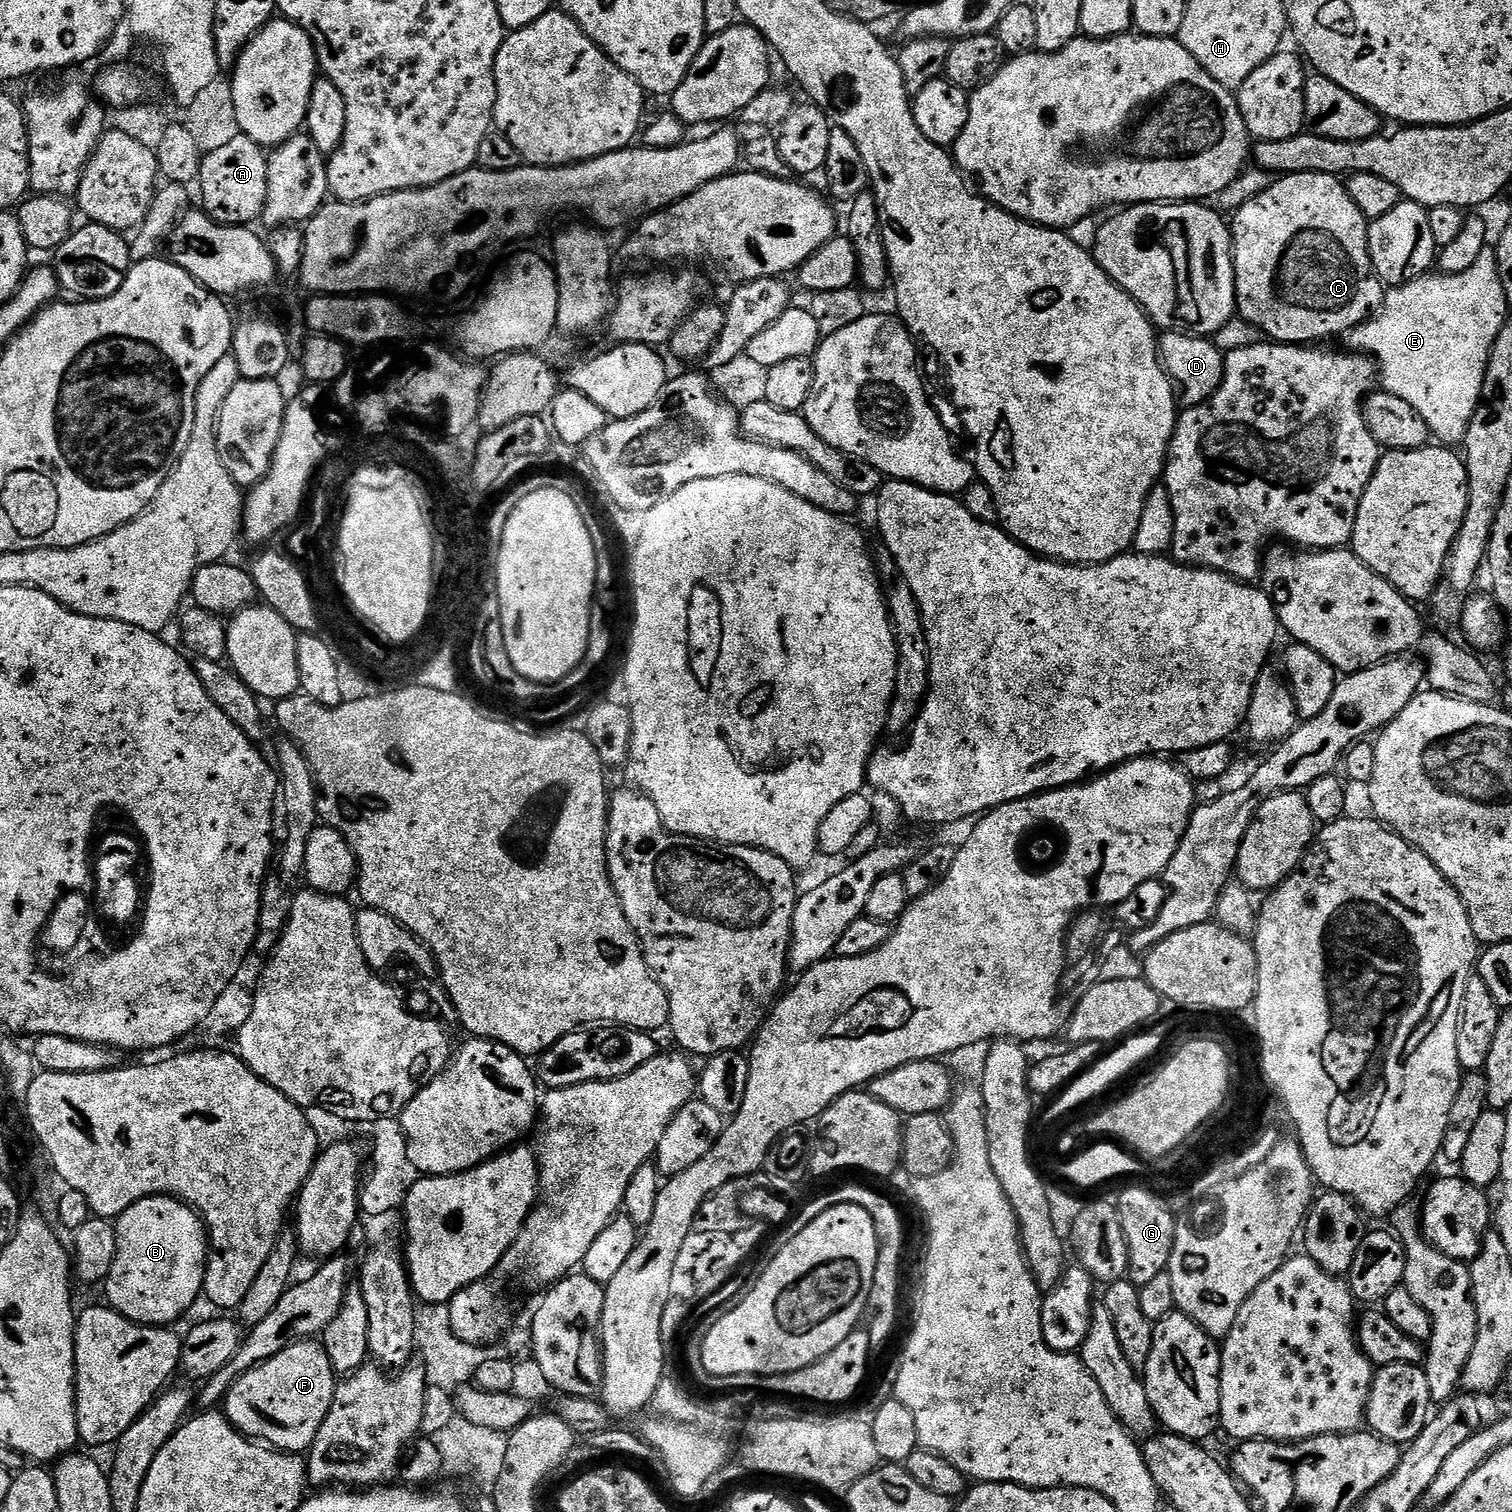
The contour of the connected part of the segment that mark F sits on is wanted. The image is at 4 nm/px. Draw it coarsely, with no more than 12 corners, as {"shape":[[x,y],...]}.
{"shape":[[323,1343],[291,1344],[222,1401],[245,1436],[304,1454],[337,1383]]}

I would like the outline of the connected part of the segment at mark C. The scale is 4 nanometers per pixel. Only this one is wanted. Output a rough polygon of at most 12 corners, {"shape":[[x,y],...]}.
{"shape":[[1290,172],[1230,220],[1239,319],[1277,344],[1384,305],[1339,176]]}

